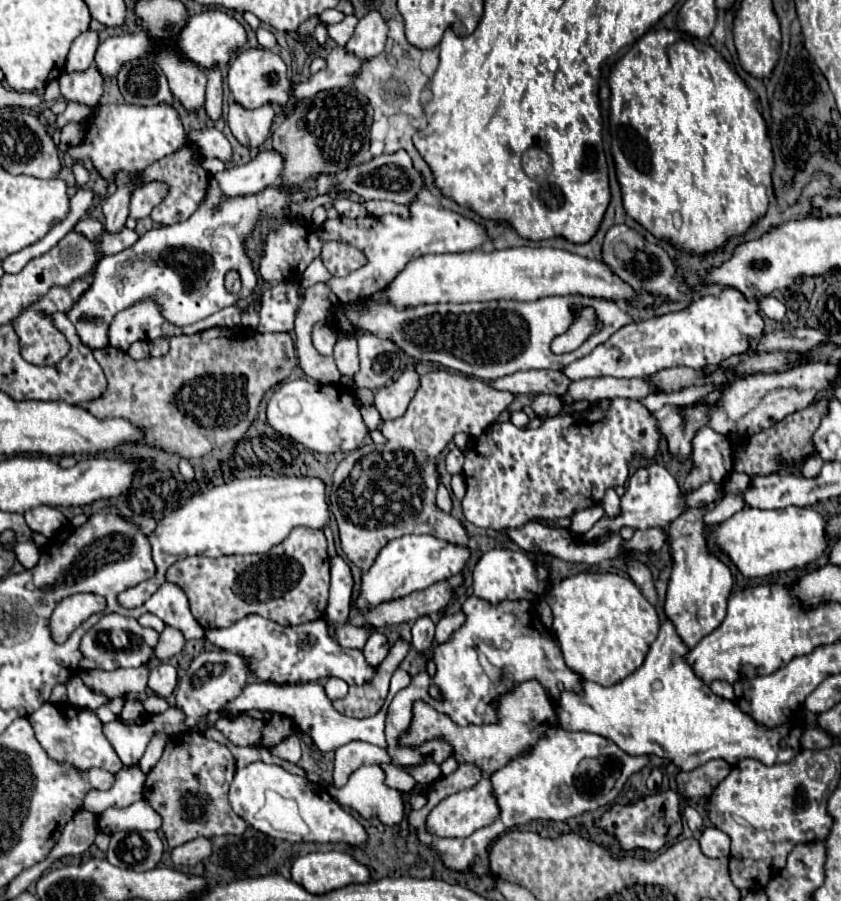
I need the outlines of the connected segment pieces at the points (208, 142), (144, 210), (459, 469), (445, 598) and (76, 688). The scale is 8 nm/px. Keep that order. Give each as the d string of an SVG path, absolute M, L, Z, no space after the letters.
M207 128L203 132L191 130L187 134L189 142L197 144L199 152L205 158L219 158L221 162L231 162L233 160L233 150L229 140L223 136L223 132L219 132L217 128Z
M149 182L149 184L141 186L139 190L133 192L133 198L129 204L129 216L133 220L147 218L151 214L151 210L163 200L165 192L167 192L167 186L161 182Z
M453 448L453 450L447 454L447 470L449 470L451 474L463 474L463 462L465 462L465 450Z
M455 574L445 582L437 582L405 598L383 602L377 608L363 614L365 624L371 628L385 628L403 622L415 622L421 616L429 616L431 612L439 612L441 608L445 608L461 584L463 584L463 574Z
M75 674L73 678L69 678L69 682L67 682L65 686L67 686L67 692L69 692L69 704L73 704L73 706L97 710L97 708L101 708L101 706L105 706L105 704L111 702L111 698L91 692L91 690L83 684L81 676L77 676L77 674Z

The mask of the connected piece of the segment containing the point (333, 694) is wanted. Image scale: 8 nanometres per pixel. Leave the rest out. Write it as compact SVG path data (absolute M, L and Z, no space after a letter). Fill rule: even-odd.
M329 678L327 684L325 684L325 692L331 700L337 700L337 698L343 698L347 694L347 682L341 680L341 678Z

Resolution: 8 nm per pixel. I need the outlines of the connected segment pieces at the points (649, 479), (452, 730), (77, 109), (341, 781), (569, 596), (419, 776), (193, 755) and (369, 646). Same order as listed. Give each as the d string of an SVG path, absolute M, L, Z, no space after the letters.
M649 464L645 468L639 468L627 484L627 492L621 498L621 516L617 518L601 518L585 536L581 536L581 542L593 542L597 538L603 538L609 530L619 532L623 526L631 526L631 528L667 528L673 520L677 520L685 510L689 508L703 508L707 504L715 504L719 502L723 496L727 494L727 488L723 482L715 482L709 480L705 484L701 484L697 490L693 492L681 492L677 480L659 464Z
M537 680L517 682L517 686L513 686L513 690L507 690L505 694L501 694L499 708L497 708L497 722L487 724L483 728L475 728L475 726L461 728L461 726L453 724L445 714L435 712L425 702L415 702L413 712L415 712L415 718L413 718L407 734L401 738L401 744L417 746L431 738L445 738L453 746L453 750L455 750L453 754L455 754L457 762L459 764L473 762L473 764L481 766L483 778L489 778L491 772L503 768L511 758L515 758L525 748L535 744L537 738L545 734L545 730L557 726L557 716L555 716L553 704L551 704L549 696L545 694L545 688Z
M69 102L69 104L67 104L67 110L57 116L55 126L61 130L61 128L63 128L65 124L69 124L69 122L83 122L91 112L93 112L93 108L89 108L89 106Z
M349 742L335 750L333 786L345 786L351 772L355 772L361 764L393 764L393 760L389 758L389 752L379 746L367 742Z
M581 572L563 578L545 596L553 610L553 636L557 636L565 664L585 680L615 686L635 672L659 634L659 616L641 590L619 574Z
M425 762L425 764L421 764L421 766L413 766L413 770L405 770L405 766L399 766L403 772L407 772L407 774L411 774L417 782L421 782L421 784L431 784L431 782L435 782L439 776L441 776L441 770L439 770L439 766L437 764L433 764L433 762Z
M183 732L167 740L161 760L147 774L143 798L163 818L161 832L165 834L169 848L177 848L197 836L213 838L221 834L243 834L247 830L247 822L231 812L233 808L227 800L233 774L233 754L225 746L207 740L203 734Z
M373 632L371 638L367 640L365 648L363 648L363 656L367 660L369 666L379 666L385 656L389 654L389 646L387 646L387 638L381 632Z

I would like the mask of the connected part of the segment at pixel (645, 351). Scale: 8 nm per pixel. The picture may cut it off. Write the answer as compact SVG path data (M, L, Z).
M727 288L719 296L703 296L695 300L691 306L683 310L673 310L663 316L653 316L643 322L627 324L617 334L613 334L607 342L597 346L591 354L585 358L579 358L577 362L571 362L563 368L563 374L571 380L583 380L583 378L601 378L601 376L613 376L613 378L647 378L649 374L657 374L657 370L675 368L675 366L689 366L689 368L701 368L707 364L717 364L733 354L745 352L749 342L753 338L759 338L763 334L763 320L757 312L757 306L749 302L741 292Z

